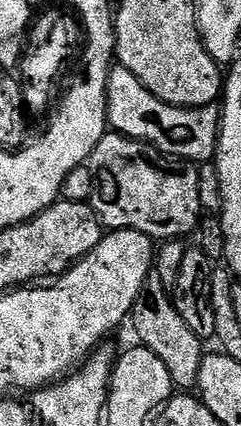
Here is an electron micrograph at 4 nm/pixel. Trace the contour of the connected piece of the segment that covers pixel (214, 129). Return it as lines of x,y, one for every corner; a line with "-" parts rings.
121,66
111,67
108,74
106,119
113,131
159,148
165,156
177,156
179,160
189,160
201,166
218,155
218,129
222,113
214,104
205,104
203,108
172,106
147,90
132,70

